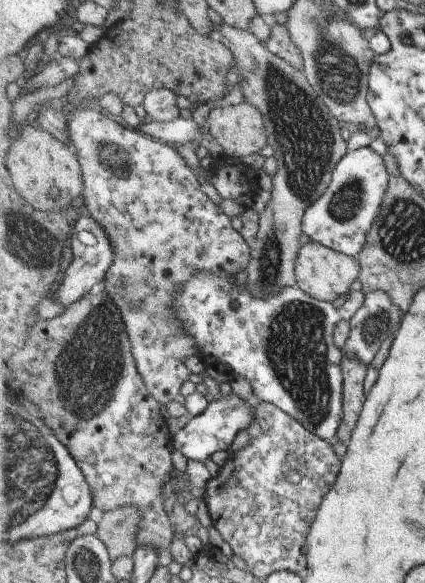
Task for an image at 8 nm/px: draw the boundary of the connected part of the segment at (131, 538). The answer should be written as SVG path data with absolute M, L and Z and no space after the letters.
M135 505L104 513L98 524L96 535L106 543L112 561L135 554L141 520L142 514Z

